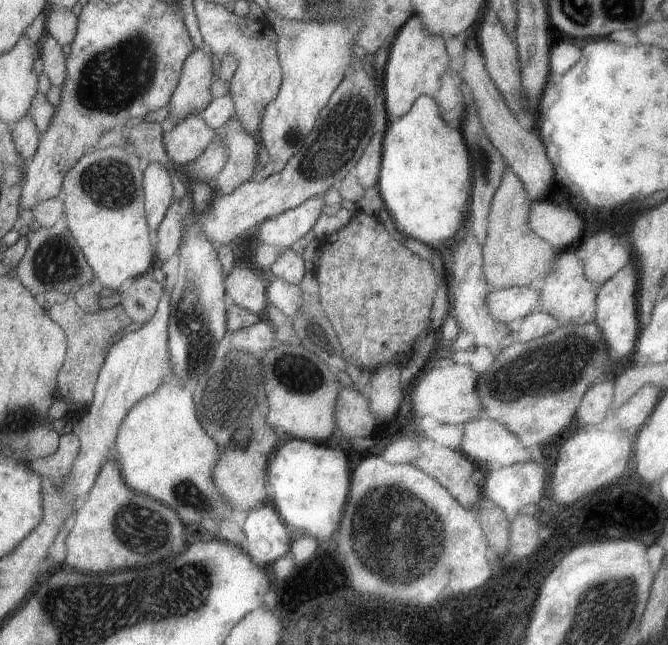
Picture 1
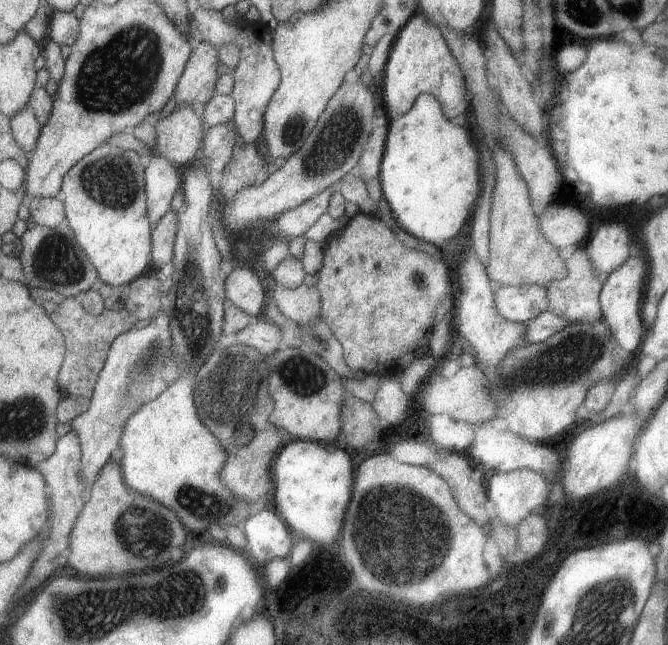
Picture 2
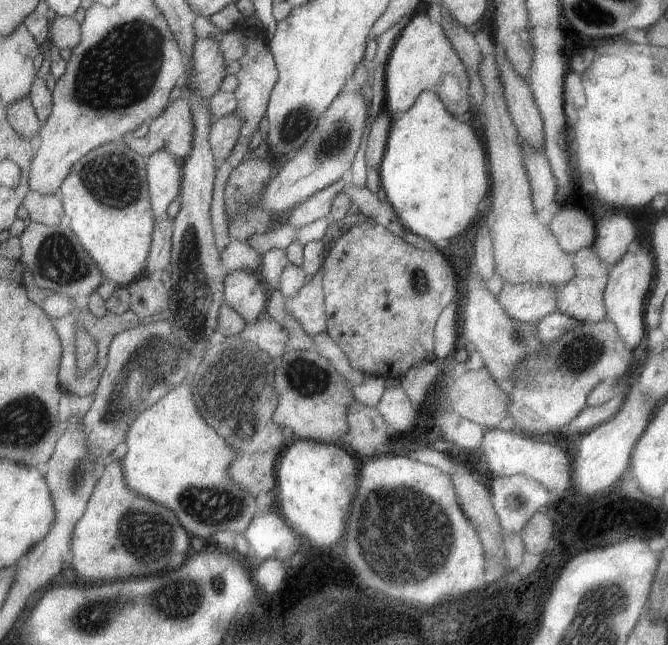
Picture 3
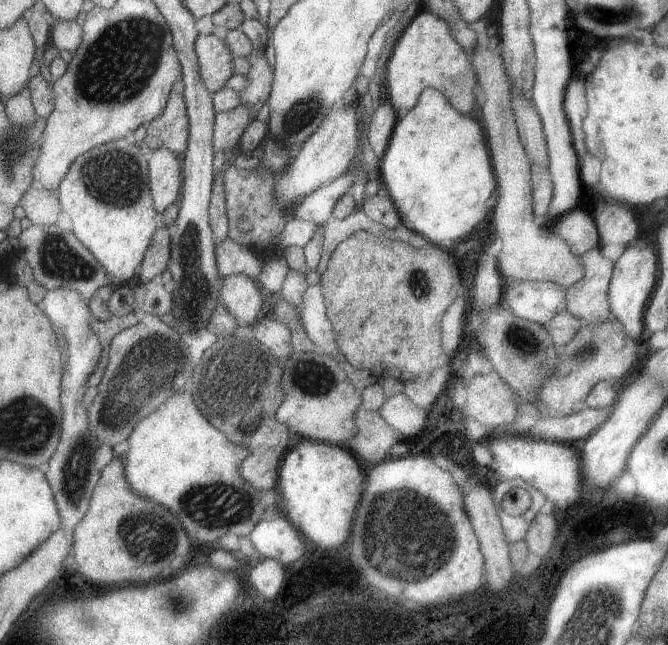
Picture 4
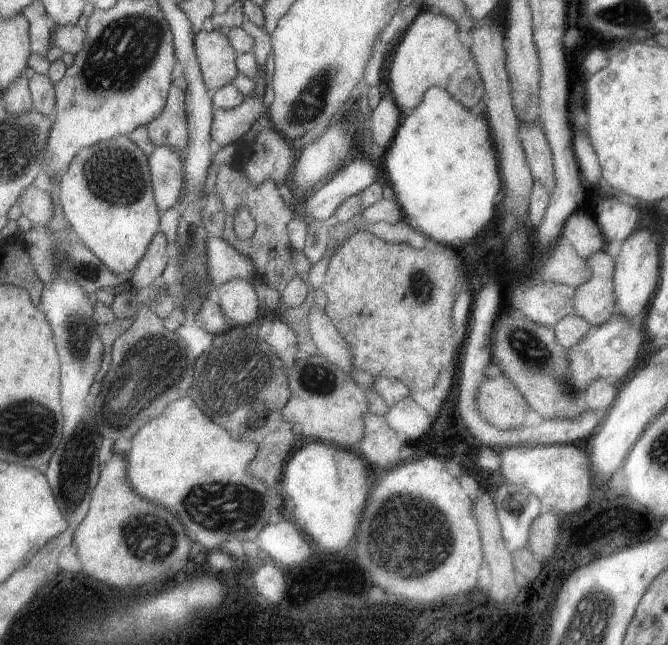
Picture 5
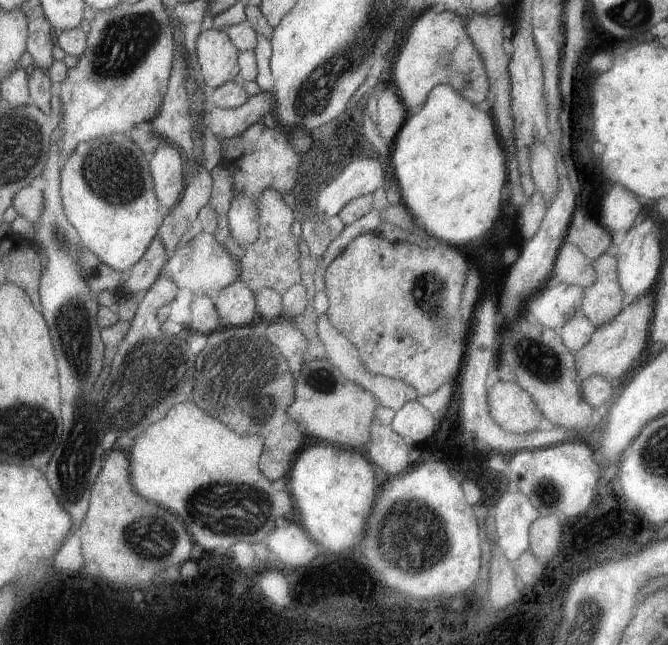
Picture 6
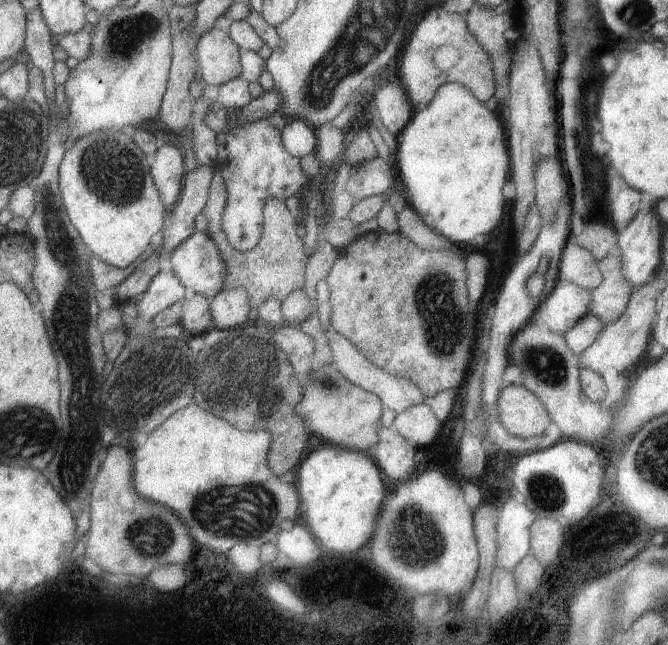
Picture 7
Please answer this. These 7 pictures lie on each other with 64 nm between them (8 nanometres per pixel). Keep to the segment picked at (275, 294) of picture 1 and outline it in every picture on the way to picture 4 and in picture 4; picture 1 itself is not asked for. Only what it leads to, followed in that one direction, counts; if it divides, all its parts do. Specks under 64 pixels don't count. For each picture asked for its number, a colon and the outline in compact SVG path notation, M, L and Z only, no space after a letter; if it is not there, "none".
2: M275 286L269 290L267 298L275 302L279 312L283 312L287 318L295 320L297 324L305 326L313 320L313 316L321 316L321 300L319 300L319 290L317 286L297 286L297 288L283 288Z
3: M317 280L303 284L293 296L283 296L283 310L303 328L307 336L327 330L325 310L323 310L323 292Z
4: M317 282L311 286L305 286L305 292L301 294L301 300L295 304L295 308L297 308L295 314L299 316L303 330L307 338L315 344L317 352L327 356L331 352L339 352L337 346L333 344L333 332L327 320L323 288Z

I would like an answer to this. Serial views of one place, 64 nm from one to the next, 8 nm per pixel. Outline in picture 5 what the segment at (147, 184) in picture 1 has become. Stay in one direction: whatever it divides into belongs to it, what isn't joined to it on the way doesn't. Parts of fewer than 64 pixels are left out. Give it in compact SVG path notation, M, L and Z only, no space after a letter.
M153 148L149 152L153 198L159 214L181 204L183 196L183 162L181 154L173 148Z

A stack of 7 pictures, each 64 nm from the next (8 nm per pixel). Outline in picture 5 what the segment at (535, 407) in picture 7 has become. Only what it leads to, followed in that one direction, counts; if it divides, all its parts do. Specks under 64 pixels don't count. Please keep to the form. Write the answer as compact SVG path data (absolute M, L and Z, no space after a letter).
M497 374L497 376L485 376L475 392L473 392L473 408L477 412L477 416L481 420L485 420L489 426L497 426L497 428L519 428L519 424L523 422L525 418L525 412L531 410L529 404L521 398L521 394L517 392L517 388L503 376L503 374Z

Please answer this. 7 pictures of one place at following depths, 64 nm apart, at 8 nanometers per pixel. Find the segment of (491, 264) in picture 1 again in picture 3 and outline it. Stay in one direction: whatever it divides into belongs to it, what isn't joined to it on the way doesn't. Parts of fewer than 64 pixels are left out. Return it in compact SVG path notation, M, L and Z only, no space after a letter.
M485 56L479 66L481 86L485 88L485 98L481 100L485 112L485 140L487 140L487 172L491 180L489 190L489 220L491 220L491 248L493 248L493 274L511 286L519 284L561 284L573 276L571 254L561 252L553 236L541 224L537 210L533 210L533 198L529 182L523 172L521 152L517 144L517 130L507 114L501 86L497 80L495 62Z

